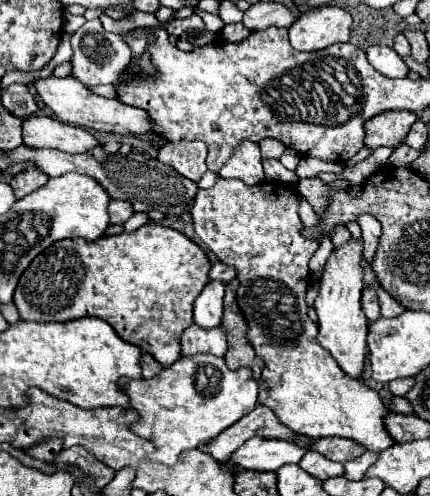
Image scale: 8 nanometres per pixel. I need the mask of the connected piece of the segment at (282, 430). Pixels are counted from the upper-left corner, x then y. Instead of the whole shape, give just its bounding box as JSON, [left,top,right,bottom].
[204,403,314,461]

